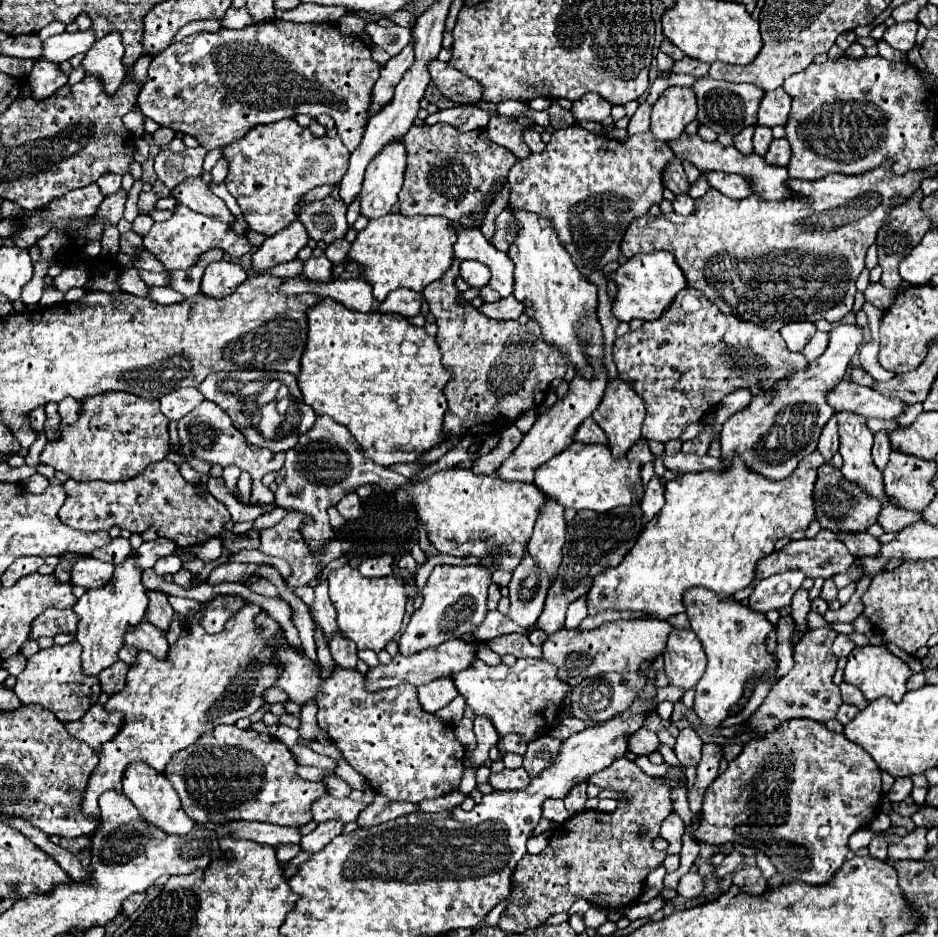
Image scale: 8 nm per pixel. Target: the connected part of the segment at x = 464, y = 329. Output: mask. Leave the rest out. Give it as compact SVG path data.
M454 259L450 271L422 291L430 305L430 313L436 317L436 343L442 353L442 365L452 373L444 389L448 399L444 443L466 433L492 435L502 431L502 427L536 407L534 397L540 397L542 405L544 391L548 391L554 379L562 379L568 369L562 355L544 343L538 323L530 317L520 315L512 321L494 321L482 317L470 303L460 303L458 289L454 287L458 267L460 261Z

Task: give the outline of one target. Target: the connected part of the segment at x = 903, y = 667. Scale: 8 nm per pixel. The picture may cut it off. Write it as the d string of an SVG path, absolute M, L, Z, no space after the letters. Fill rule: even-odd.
M878 645L856 647L848 655L848 663L844 667L844 681L854 685L854 687L858 687L868 701L874 701L874 699L886 695L894 703L898 703L904 697L904 693L906 693L906 681L908 681L910 675L912 675L912 671L902 659L892 655L886 647L878 647Z

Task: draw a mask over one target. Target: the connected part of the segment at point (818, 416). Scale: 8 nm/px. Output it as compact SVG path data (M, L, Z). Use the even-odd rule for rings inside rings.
M836 325L830 331L824 355L812 361L806 371L784 379L764 395L752 397L746 409L734 413L722 425L722 459L732 461L738 457L750 471L766 479L786 479L816 449L822 427L834 415L834 409L826 403L826 393L844 377L848 363L862 345L862 331L860 325Z

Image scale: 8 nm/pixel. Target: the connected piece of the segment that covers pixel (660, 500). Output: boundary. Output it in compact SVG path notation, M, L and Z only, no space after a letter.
M654 475L642 495L642 511L646 515L646 521L652 519L662 507L664 507L664 485L662 485L662 477Z

